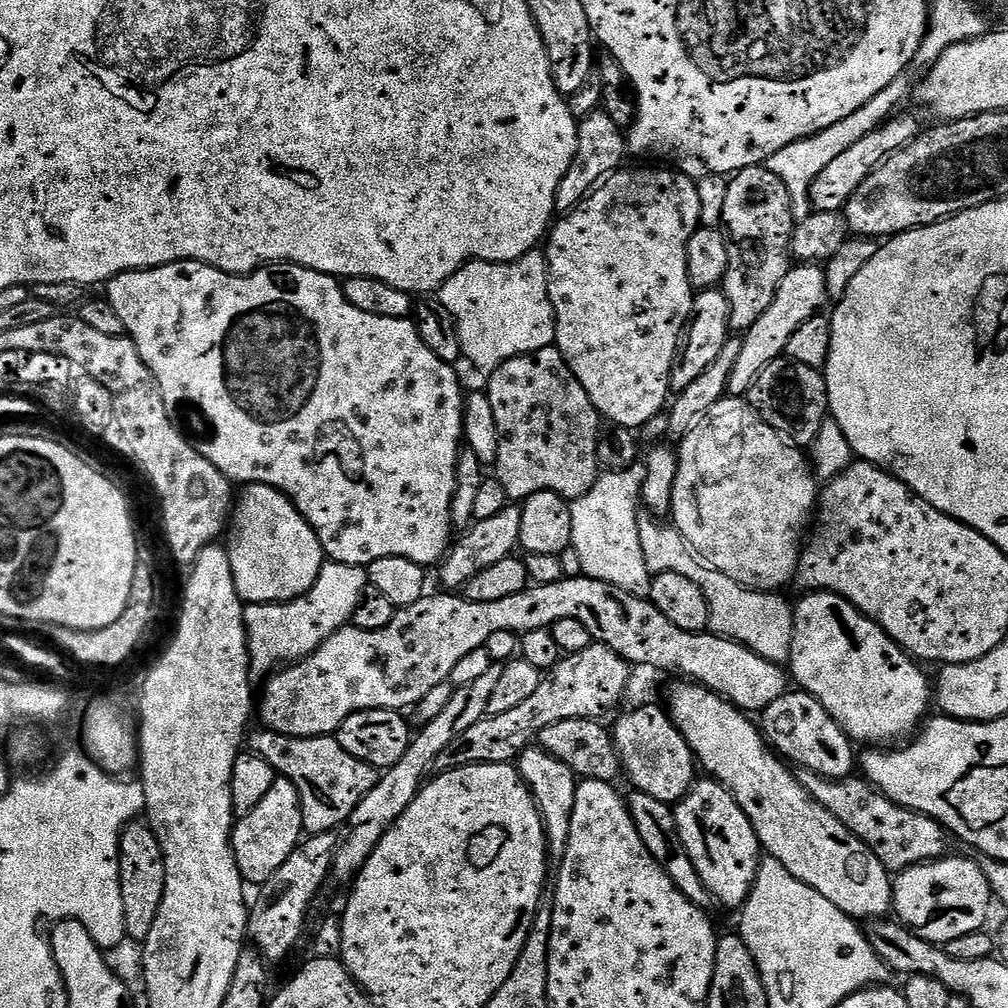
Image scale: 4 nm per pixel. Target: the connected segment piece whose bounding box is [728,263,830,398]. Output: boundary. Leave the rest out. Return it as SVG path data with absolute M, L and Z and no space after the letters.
M797 263L782 278L778 286L778 294L774 294L774 302L766 309L766 314L754 322L742 336L742 354L738 354L738 362L734 362L734 370L730 370L728 396L732 398L747 397L748 391L754 386L758 374L770 366L770 362L781 359L788 351L790 337L794 330L802 326L810 318L821 315L825 311L824 303L829 303L830 297L826 290L824 269L820 264Z

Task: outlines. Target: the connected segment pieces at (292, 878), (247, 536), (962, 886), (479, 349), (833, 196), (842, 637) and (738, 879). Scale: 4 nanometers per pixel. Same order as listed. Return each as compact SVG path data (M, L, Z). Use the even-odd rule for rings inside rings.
M318 832L301 839L300 845L282 862L282 866L259 889L260 901L253 903L248 918L248 936L254 943L255 951L265 961L284 960L300 944L304 931L308 928L308 915L312 903L324 883L329 883L332 863L336 857L338 836L336 832Z
M249 484L235 497L230 527L226 532L226 547L234 586L241 600L248 604L283 604L304 596L314 586L318 574L324 569L326 557L316 537L316 531L302 518L299 510L285 496L270 486Z
M949 855L926 864L916 864L905 868L895 877L892 886L892 907L894 916L908 931L918 938L929 940L931 944L943 946L954 938L962 938L962 934L974 934L985 927L988 911L994 907L994 897L986 875L975 864L972 858L963 860L960 856Z
M530 251L522 258L511 260L505 264L491 264L485 260L472 260L468 264L462 265L462 267L443 284L438 290L438 298L442 302L442 306L446 306L446 310L450 310L450 314L454 314L454 318L458 322L458 338L462 338L463 359L465 361L469 360L478 371L484 372L483 374L491 374L494 370L498 370L498 366L502 366L502 362L506 362L510 358L525 356L531 352L537 352L543 348L551 348L555 345L556 315L552 309L550 290L548 289L548 258L543 251Z
M900 116L889 119L880 125L879 128L874 129L870 134L866 134L860 142L855 142L850 150L845 150L834 162L829 163L820 174L818 178L814 179L813 186L809 190L809 198L813 209L817 212L840 212L846 206L846 202L852 197L854 192L862 186L862 182L866 182L866 178L875 168L879 168L889 156L892 156L899 148L904 148L912 140L916 139L922 131L922 125L912 116Z
M808 592L804 594L804 597L802 597L800 601L795 601L794 611L792 652L787 659L787 663L789 665L792 664L792 668L790 667L791 679L795 681L795 683L797 680L797 682L800 683L797 685L799 685L803 691L809 692L811 696L816 697L818 702L822 702L822 706L826 706L826 710L834 718L834 722L838 722L840 729L848 735L848 739L855 742L857 745L896 746L901 742L907 741L909 738L915 737L918 729L925 723L926 717L929 715L928 707L933 707L934 704L934 688L930 683L930 676L928 680L927 674L920 669L923 667L921 667L913 657L909 656L899 644L894 643L869 616L864 616L850 601L841 596L836 596L833 592Z
M711 778L697 779L687 796L675 805L674 815L680 831L680 845L690 858L698 878L706 886L709 897L728 908L743 908L758 878L762 859L760 839L750 818L738 802Z

